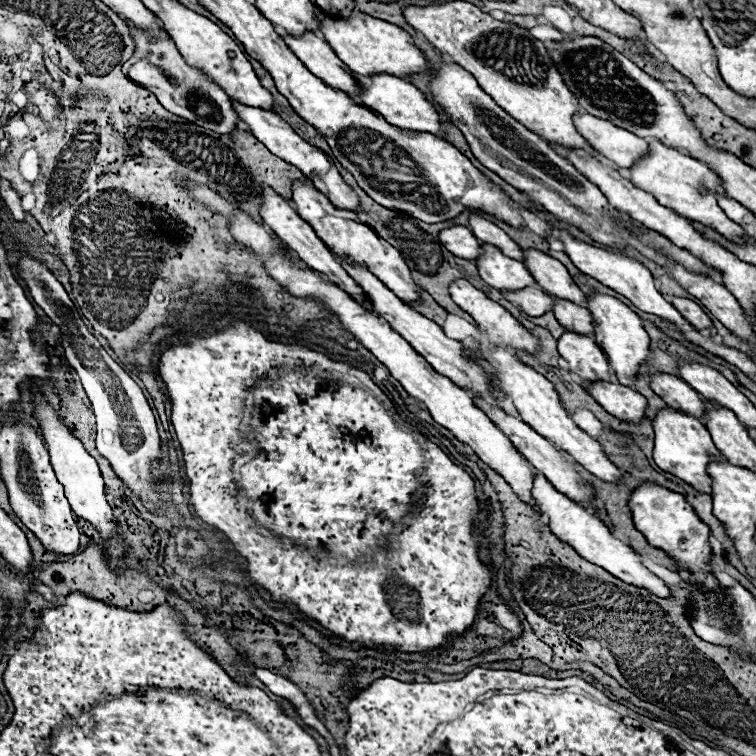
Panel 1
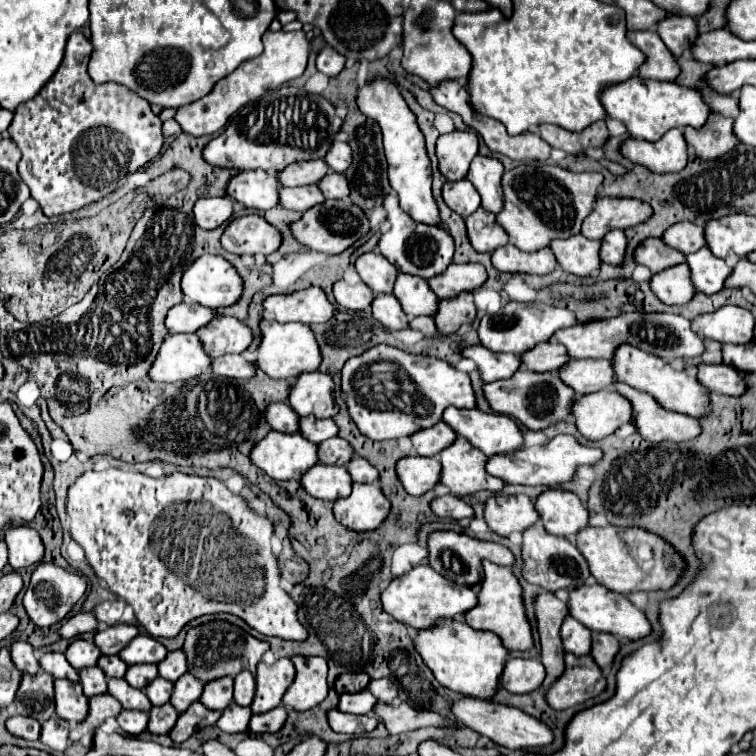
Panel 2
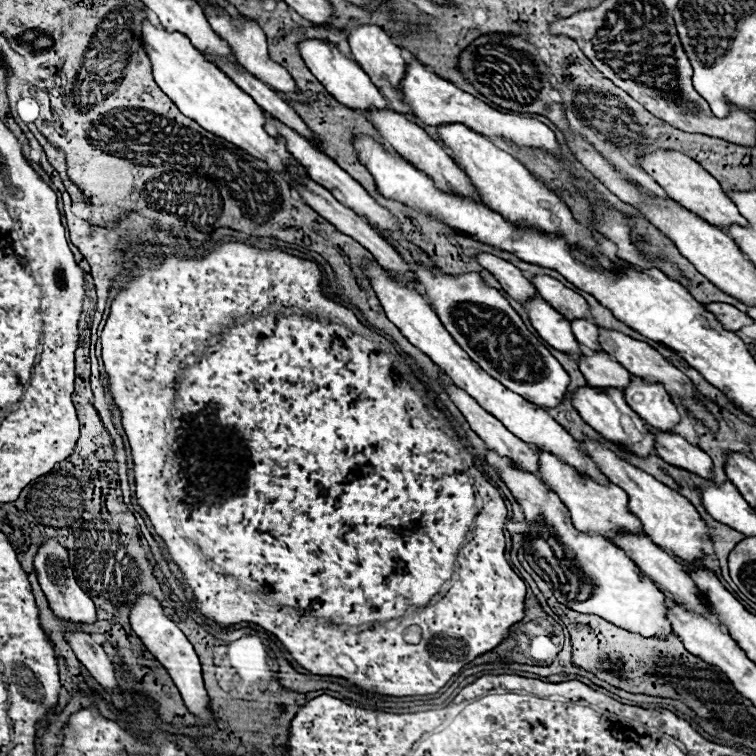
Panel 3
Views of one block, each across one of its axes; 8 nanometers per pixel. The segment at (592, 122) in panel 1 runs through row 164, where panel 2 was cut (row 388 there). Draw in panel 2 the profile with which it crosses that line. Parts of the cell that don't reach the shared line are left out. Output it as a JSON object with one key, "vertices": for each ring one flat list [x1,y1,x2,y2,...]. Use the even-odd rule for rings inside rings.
{"vertices":[[616,382,616,390,622,396,628,396,628,400,632,400,632,408,636,408,634,424,644,440,658,444,666,440,684,442,700,436,702,426,696,418,678,412,668,412,660,408,660,404,652,400,652,396,648,396,646,392,636,392,634,388,628,388,628,384]]}

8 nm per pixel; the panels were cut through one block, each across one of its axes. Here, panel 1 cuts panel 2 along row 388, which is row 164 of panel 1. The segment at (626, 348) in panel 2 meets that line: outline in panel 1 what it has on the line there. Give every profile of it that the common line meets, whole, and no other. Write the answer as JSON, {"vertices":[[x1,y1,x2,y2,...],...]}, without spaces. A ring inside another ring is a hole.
{"vertices":[[652,140,650,154,646,158,642,158,636,166,632,166,630,182,634,186,650,192,660,204,672,208,676,214,714,228,718,234,722,234,726,240,730,240,734,244,744,244,748,240,744,228,740,224,736,224,734,220,730,220,724,214,724,210,718,206,718,196,726,196,726,192,722,188,722,180,708,168,708,164,704,164,696,158,690,158,690,156,684,156,678,150,664,146,660,140],[700,188,706,188,708,194,702,194],[720,188,722,188,722,192,720,192]]}

